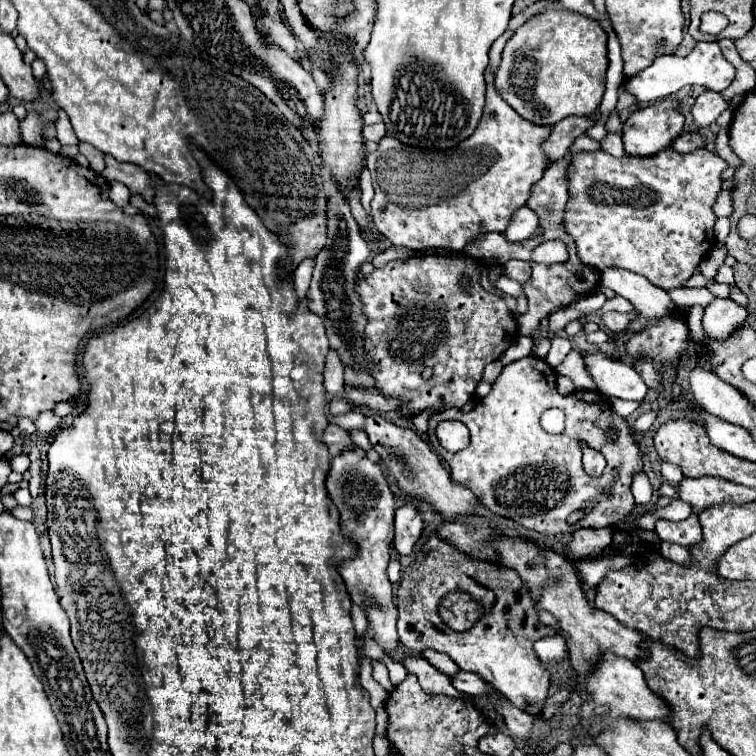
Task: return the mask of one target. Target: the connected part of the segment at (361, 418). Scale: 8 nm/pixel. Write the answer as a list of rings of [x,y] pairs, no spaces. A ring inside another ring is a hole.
[[[347,412],[347,414],[339,414],[339,416],[331,416],[327,414],[327,420],[345,428],[345,430],[353,430],[353,428],[359,428],[363,430],[363,422],[365,422],[365,414],[361,412]]]

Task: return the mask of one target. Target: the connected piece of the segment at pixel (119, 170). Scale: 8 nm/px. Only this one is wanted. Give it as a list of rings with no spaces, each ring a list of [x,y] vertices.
[[[105,156],[105,162],[107,162],[107,168],[103,170],[103,176],[109,182],[113,182],[113,180],[123,182],[131,190],[131,194],[139,194],[149,204],[153,202],[155,188],[145,170],[141,170],[139,166],[133,166],[133,164],[117,162],[113,156]]]

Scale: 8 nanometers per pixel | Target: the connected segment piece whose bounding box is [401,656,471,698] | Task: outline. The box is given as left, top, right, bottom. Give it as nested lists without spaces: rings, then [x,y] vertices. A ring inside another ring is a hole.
[[[405,656],[401,662],[407,670],[407,674],[415,674],[421,688],[425,692],[433,692],[433,694],[445,694],[445,696],[461,696],[461,698],[471,698],[467,694],[461,694],[457,690],[453,690],[453,684],[449,682],[449,676],[435,670],[427,660],[423,660],[421,656]]]

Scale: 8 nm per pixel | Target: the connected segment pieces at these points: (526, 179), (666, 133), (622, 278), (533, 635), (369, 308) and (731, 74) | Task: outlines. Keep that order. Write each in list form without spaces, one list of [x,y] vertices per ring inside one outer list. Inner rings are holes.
[[[491,68],[485,70],[485,84],[487,84],[487,102],[479,126],[475,128],[471,138],[459,144],[459,150],[455,150],[455,154],[451,150],[429,152],[409,148],[397,142],[393,136],[385,136],[381,138],[377,150],[367,156],[367,168],[373,176],[373,188],[375,188],[375,196],[371,202],[371,216],[377,230],[393,246],[405,246],[417,252],[429,248],[461,252],[481,234],[503,232],[513,212],[527,204],[531,196],[531,186],[539,182],[543,172],[547,170],[549,158],[543,150],[543,142],[551,134],[551,128],[531,124],[523,120],[517,112],[513,112],[511,106],[497,94],[493,86]]]
[[[663,102],[633,112],[623,124],[627,156],[653,156],[673,144],[683,132],[683,114]]]
[[[603,270],[599,288],[611,288],[615,294],[629,300],[637,314],[649,320],[661,320],[675,310],[675,304],[665,290],[653,286],[647,278],[629,270]]]
[[[431,536],[417,554],[415,562],[405,568],[403,580],[399,584],[399,640],[413,654],[419,654],[425,648],[447,654],[461,670],[481,676],[505,698],[509,698],[509,702],[531,716],[539,716],[545,708],[545,700],[549,698],[551,680],[547,668],[533,650],[533,642],[537,638],[553,636],[557,630],[539,620],[537,608],[533,604],[535,602],[529,594],[529,588],[515,570],[497,562],[475,562],[475,558],[465,556],[447,542],[441,542],[437,536]],[[451,590],[469,592],[485,606],[483,618],[467,632],[451,630],[437,614],[437,604]]]
[[[445,256],[393,260],[363,276],[357,294],[367,316],[363,332],[367,372],[375,382],[405,382],[407,396],[415,396],[415,416],[439,406],[463,408],[473,398],[483,368],[499,360],[519,336],[505,300],[481,288],[479,270],[471,260]],[[463,276],[469,280],[467,292],[461,286]],[[425,368],[433,368],[429,380],[421,376]]]
[[[697,42],[697,46],[685,58],[677,58],[677,56],[655,58],[655,62],[649,68],[645,68],[641,74],[637,74],[637,78],[627,78],[625,88],[633,96],[637,96],[639,102],[657,102],[661,98],[675,94],[683,86],[693,86],[693,84],[705,86],[707,90],[713,92],[723,92],[733,82],[733,78],[735,78],[735,66],[723,58],[719,44]]]

